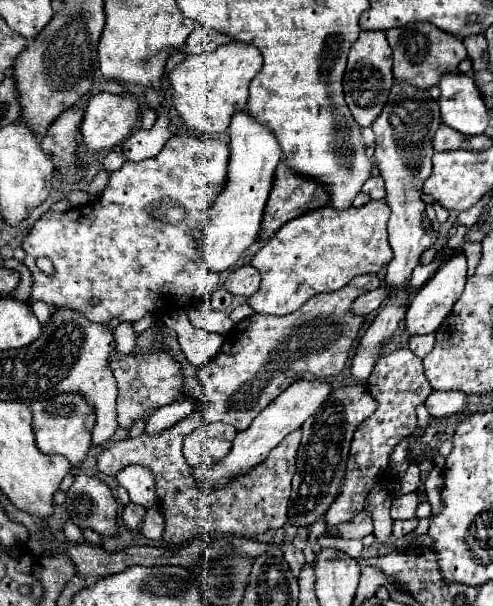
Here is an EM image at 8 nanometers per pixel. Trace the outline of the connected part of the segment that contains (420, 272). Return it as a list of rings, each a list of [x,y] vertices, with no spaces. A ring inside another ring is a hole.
[[[437,260],[435,262],[431,262],[431,264],[427,264],[427,266],[417,266],[415,270],[413,270],[413,276],[411,276],[411,288],[413,288],[413,292],[415,290],[419,290],[431,276],[433,276],[433,272],[439,268],[439,264],[437,264]]]

